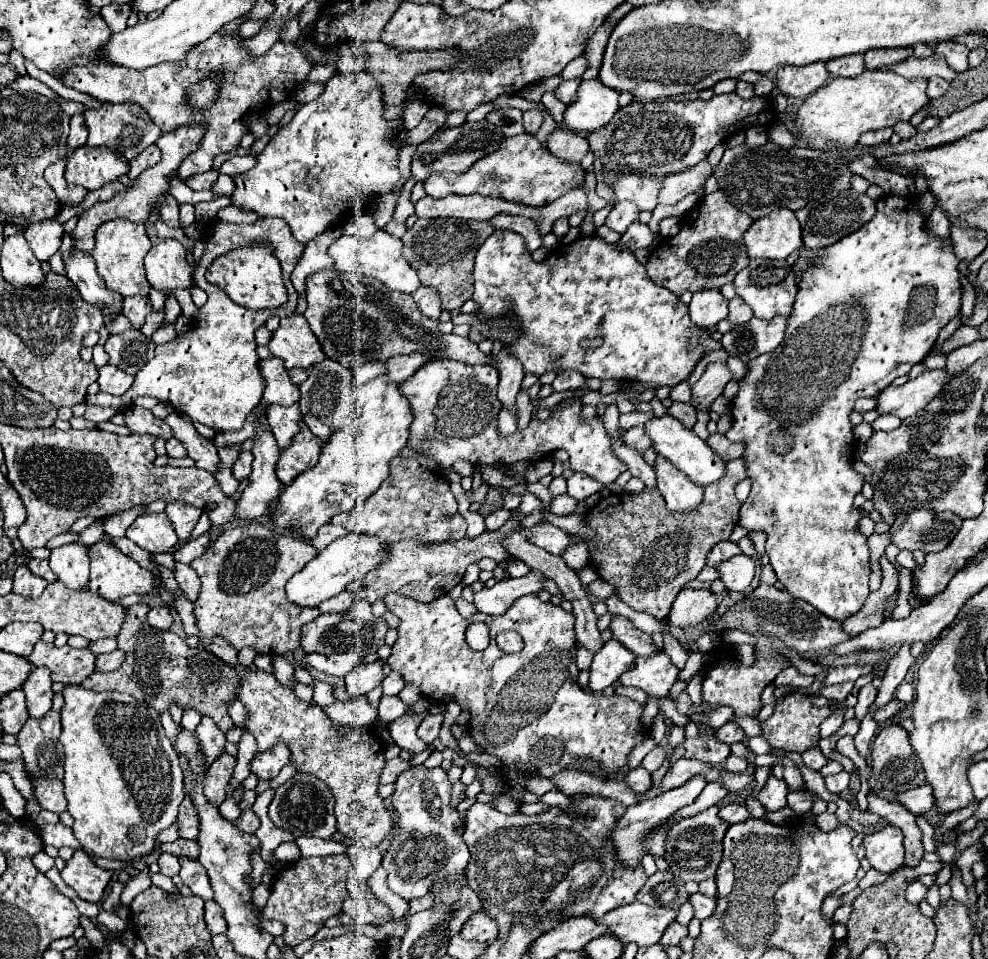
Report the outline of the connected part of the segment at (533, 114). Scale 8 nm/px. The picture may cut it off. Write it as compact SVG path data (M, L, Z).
M531 109L531 111L525 111L525 113L523 113L523 127L525 127L527 133L535 135L535 133L539 131L541 123L543 123L543 113L541 113L541 111Z

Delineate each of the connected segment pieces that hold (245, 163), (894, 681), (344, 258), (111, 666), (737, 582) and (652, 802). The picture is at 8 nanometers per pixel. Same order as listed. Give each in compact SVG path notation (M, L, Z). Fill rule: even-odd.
M245 155L245 157L231 157L229 161L225 161L221 165L221 173L225 175L239 175L239 173L245 173L249 171L251 167L255 165L255 157L253 155Z
M909 645L907 647L901 647L889 661L887 661L887 669L885 669L885 675L883 675L883 683L879 687L879 693L877 693L877 699L871 707L879 709L883 707L885 703L889 703L895 695L895 689L897 685L905 679L907 675L907 669L911 667L913 663L913 657L909 653Z
M377 231L373 237L357 237L357 235L341 235L327 251L335 261L335 271L345 271L345 273L357 273L362 277L379 279L385 283L389 289L397 289L403 293L413 293L421 287L417 273L411 269L411 265L405 261L401 255L401 239L389 235L387 231Z
M115 649L113 653L105 653L105 655L97 655L95 661L95 671L115 671L119 665L123 665L125 661L125 653L121 649Z
M735 555L723 561L717 571L729 591L745 591L755 577L755 561L747 555Z
M695 775L693 779L689 779L685 785L677 787L677 789L669 789L669 791L663 791L661 795L649 799L649 801L643 801L639 805L633 805L625 811L625 815L619 819L617 823L617 829L613 831L613 845L617 849L617 855L619 855L619 861L625 863L627 867L637 867L639 865L639 859L643 855L643 837L647 837L649 831L653 831L655 827L661 827L663 823L667 823L667 819L671 815L675 815L675 811L679 811L681 807L685 805L691 805L697 795L703 791L703 787L707 785L705 777L703 775Z

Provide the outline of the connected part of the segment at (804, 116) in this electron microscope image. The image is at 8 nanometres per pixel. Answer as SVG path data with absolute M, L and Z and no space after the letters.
M865 71L859 77L837 77L829 85L811 93L797 111L795 125L803 139L815 149L853 147L865 131L893 127L899 121L909 121L919 109L929 103L925 93L927 79L907 79L895 71Z

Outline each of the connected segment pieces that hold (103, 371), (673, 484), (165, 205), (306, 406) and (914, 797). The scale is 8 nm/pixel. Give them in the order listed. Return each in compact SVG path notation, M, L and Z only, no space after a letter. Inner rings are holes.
M105 365L105 367L99 369L97 383L99 383L101 391L105 391L105 393L111 393L111 395L123 395L123 393L131 387L133 377L127 375L125 371L121 371L119 367Z
M657 457L655 473L657 489L665 497L669 511L691 513L703 503L703 487L693 483L687 475L683 475L683 471L679 471L667 459Z
M167 192L164 196L164 200L159 207L159 212L164 222L173 228L179 227L179 204L176 199Z
M325 359L323 363L315 365L309 369L309 377L307 381L301 385L301 399L299 399L299 409L303 415L303 423L323 441L327 441L335 431L341 431L347 415L351 411L351 379L353 379L353 371L331 361Z
M921 785L915 789L907 789L903 793L897 793L897 801L901 805L905 805L913 815L925 815L931 807L933 807L933 799L931 799L931 787Z

